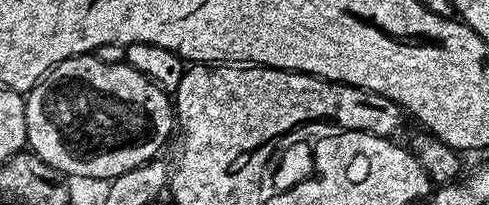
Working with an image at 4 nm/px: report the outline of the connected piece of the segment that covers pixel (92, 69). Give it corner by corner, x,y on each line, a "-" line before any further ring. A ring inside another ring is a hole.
95,54
75,55
52,68
31,91
26,102
27,146
33,155
53,167
64,177
79,175
94,178
117,179
122,173
151,163
161,154
164,142
174,135
174,103
169,92
162,90
154,81
142,77
127,61
107,63
-
61,107
64,115
56,115

